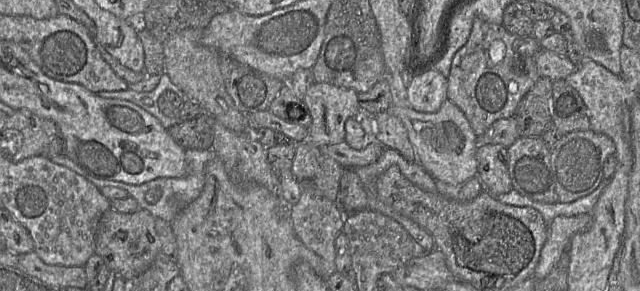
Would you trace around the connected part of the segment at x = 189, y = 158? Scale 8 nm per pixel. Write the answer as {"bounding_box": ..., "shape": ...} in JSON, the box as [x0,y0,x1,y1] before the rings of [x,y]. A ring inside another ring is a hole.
{"bounding_box":[51,149,215,223],"shape":[[[187,149],[185,150],[186,163],[188,164],[188,173],[181,178],[159,178],[152,180],[141,185],[131,185],[124,182],[112,181],[112,180],[100,180],[88,175],[82,168],[70,160],[66,155],[55,155],[51,157],[51,160],[61,166],[76,172],[77,174],[87,178],[91,181],[99,190],[103,187],[110,186],[123,189],[128,192],[129,196],[133,197],[140,209],[148,211],[153,217],[163,219],[164,221],[171,223],[174,218],[185,209],[191,202],[196,200],[204,186],[204,169],[206,165],[214,158],[215,153],[211,149],[199,150],[199,149]],[[152,189],[160,189],[162,196],[160,200],[155,204],[149,204],[145,195]]]}

